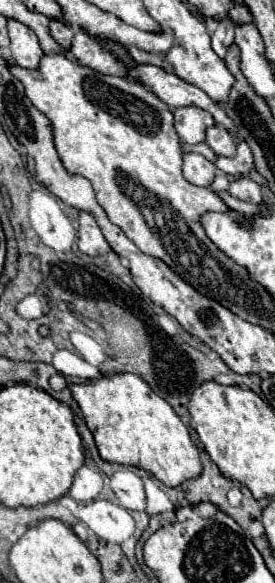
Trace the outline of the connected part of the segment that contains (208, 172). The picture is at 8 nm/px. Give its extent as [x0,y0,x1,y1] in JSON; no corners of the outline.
[183,154,215,186]

